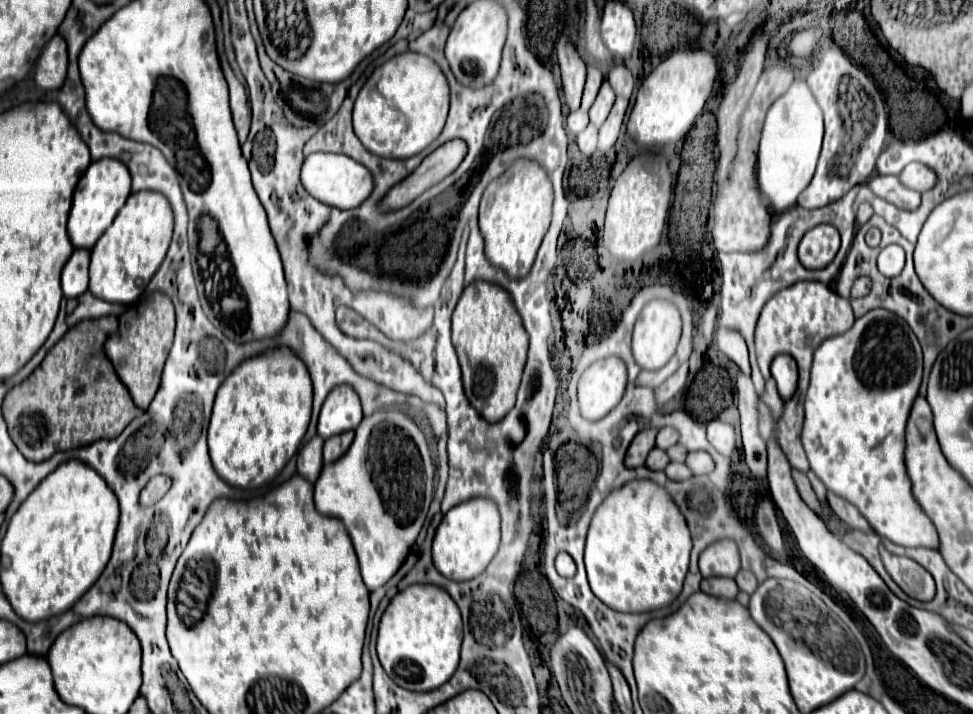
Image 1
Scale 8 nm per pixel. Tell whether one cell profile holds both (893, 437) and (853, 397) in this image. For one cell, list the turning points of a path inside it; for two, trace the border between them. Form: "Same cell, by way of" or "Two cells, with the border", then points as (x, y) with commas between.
Same cell, by way of (897, 420), (878, 398)

